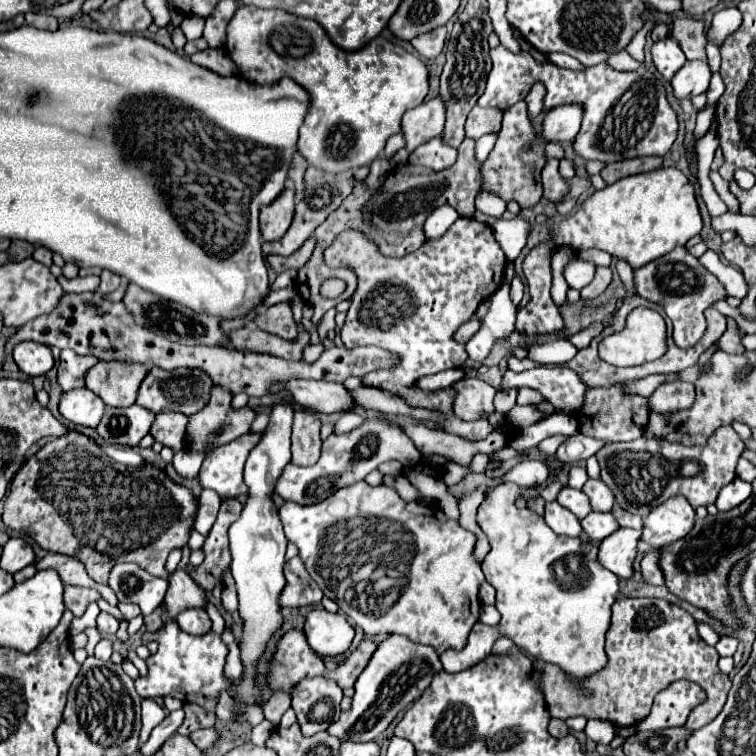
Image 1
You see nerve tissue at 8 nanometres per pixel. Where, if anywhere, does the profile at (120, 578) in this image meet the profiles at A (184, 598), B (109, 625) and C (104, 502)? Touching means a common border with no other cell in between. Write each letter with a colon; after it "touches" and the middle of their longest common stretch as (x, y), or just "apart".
A: touches (166, 590)
B: apart
C: touches (139, 566)

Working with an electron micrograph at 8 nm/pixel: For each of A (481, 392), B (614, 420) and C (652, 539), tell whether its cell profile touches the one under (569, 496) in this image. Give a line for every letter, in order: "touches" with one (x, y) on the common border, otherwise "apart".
A: apart
B: apart
C: apart

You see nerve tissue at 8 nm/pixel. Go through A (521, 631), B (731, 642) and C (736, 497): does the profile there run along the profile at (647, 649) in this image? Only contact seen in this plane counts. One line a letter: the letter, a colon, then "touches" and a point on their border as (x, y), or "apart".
A: touches (604, 644)
B: touches (717, 650)
C: apart

